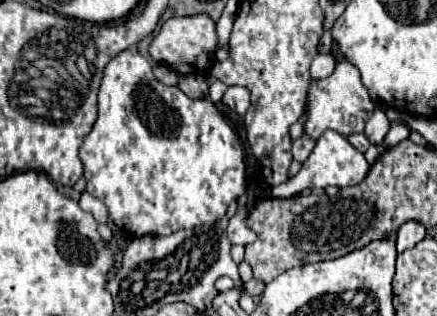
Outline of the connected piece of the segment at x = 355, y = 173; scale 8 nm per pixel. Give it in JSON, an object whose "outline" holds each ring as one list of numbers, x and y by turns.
{"outline":[[327,130,325,134,321,134,317,138,317,146,313,148,311,156,303,162,303,168,299,170,299,174,287,182,273,187,271,195,274,198,291,198,291,196,297,196,305,188,327,188,327,186,347,188,347,186,359,184,367,172,369,172,369,162,365,160,363,152,353,148,345,136,341,136,333,130]]}

